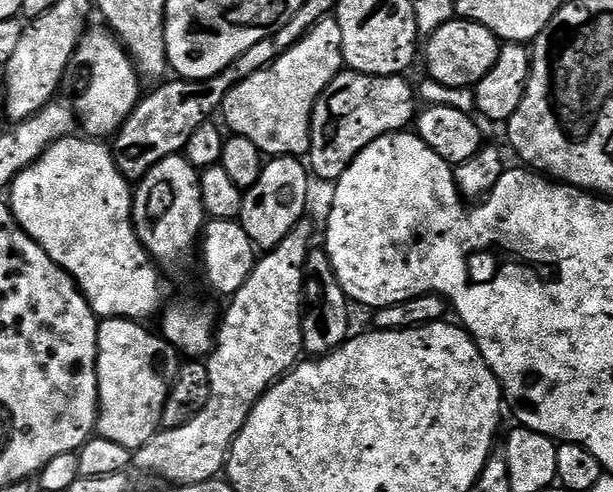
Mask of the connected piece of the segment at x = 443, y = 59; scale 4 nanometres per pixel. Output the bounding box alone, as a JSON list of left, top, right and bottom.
[421,19,501,89]

